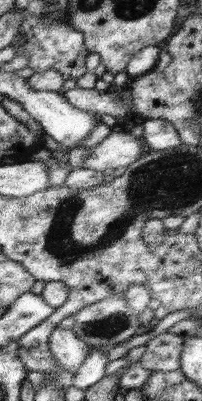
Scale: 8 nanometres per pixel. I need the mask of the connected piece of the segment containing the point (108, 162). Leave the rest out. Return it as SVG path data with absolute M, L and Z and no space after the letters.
M112 131L97 147L89 149L81 168L103 172L128 167L145 153L139 140L130 133Z

